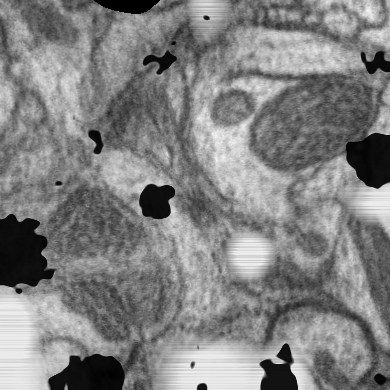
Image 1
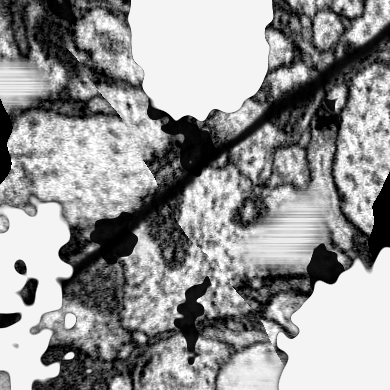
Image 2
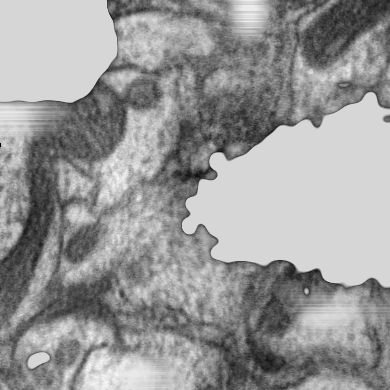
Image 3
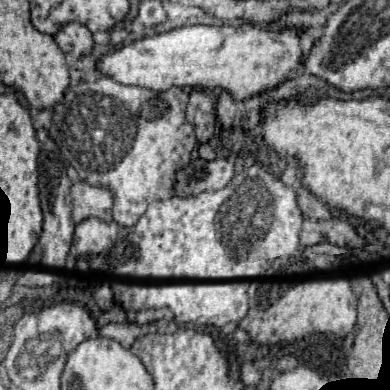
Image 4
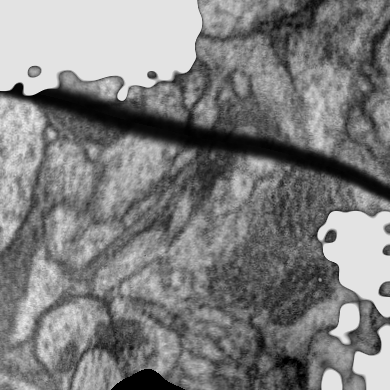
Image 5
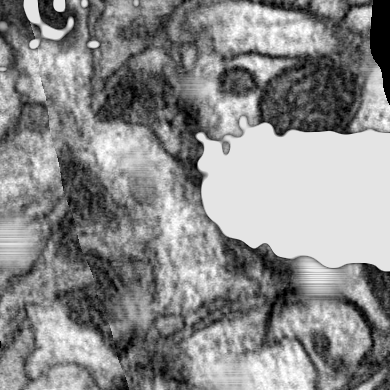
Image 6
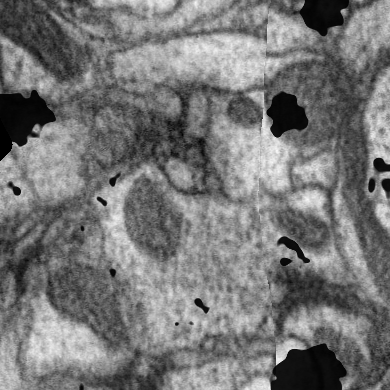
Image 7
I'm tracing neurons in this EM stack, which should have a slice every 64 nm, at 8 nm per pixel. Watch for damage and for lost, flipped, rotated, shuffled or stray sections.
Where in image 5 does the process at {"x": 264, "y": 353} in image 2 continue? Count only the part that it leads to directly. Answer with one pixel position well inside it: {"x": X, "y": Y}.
{"x": 98, "y": 389}

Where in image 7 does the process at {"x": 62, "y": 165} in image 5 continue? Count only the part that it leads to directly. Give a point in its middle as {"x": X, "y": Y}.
{"x": 320, "y": 170}

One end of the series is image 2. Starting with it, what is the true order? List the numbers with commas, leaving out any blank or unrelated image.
2, 4, 7, 3, 6, 1, 5

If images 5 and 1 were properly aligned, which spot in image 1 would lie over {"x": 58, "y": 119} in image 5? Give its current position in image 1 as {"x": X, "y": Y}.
{"x": 353, "y": 135}

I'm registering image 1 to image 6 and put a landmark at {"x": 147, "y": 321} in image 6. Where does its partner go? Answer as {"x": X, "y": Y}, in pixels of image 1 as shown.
{"x": 148, "y": 341}

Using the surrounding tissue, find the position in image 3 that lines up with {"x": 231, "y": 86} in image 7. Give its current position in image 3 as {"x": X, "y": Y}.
{"x": 152, "y": 65}

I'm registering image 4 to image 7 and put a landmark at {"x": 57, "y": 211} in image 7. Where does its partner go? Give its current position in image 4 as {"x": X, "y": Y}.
{"x": 343, "y": 211}

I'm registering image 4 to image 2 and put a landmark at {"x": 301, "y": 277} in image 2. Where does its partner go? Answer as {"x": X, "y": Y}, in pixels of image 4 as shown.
{"x": 60, "y": 288}

